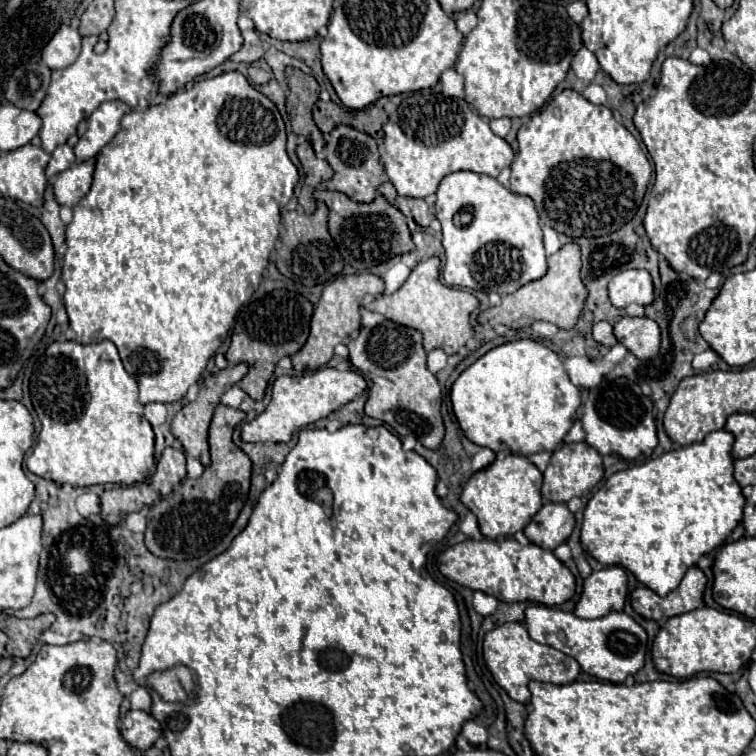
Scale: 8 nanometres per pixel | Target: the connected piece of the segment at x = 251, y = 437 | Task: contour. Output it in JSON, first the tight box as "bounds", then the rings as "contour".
{"bounds":[242,367,366,443],"contour":[[[322,367],[310,375],[288,377],[282,375],[274,381],[272,401],[254,421],[242,427],[242,439],[250,443],[264,443],[264,441],[290,441],[292,433],[300,427],[312,425],[318,419],[328,417],[338,407],[350,403],[354,397],[362,395],[366,389],[366,379],[356,373],[354,369],[338,371],[332,367]]]}

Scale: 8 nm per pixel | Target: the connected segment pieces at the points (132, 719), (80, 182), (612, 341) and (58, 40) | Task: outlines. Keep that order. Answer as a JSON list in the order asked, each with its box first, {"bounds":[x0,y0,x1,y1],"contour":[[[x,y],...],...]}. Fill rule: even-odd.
[{"bounds":[120,709,162,751],"contour":[[[132,709],[120,721],[120,733],[134,749],[146,751],[162,735],[162,727],[150,713]]]},{"bounds":[54,159,94,207],"contour":[[[88,159],[84,163],[72,165],[66,171],[62,171],[54,181],[54,195],[60,205],[74,207],[76,201],[80,201],[92,185],[92,173],[94,173],[94,159]]]},{"bounds":[592,321,616,347],"contour":[[[600,321],[600,323],[596,323],[594,329],[592,329],[592,333],[594,333],[594,339],[596,339],[598,343],[602,343],[602,345],[606,345],[606,347],[616,345],[616,337],[614,337],[614,333],[612,333],[612,325],[610,325],[608,321]]]},{"bounds":[42,25,82,69],"contour":[[[64,25],[42,49],[42,63],[46,63],[50,69],[64,69],[78,59],[80,49],[82,49],[80,33]]]}]

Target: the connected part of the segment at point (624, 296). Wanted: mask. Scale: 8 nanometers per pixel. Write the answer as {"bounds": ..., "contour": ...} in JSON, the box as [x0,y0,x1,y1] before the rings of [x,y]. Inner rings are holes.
{"bounds":[608,269,654,309],"contour":[[[628,269],[618,273],[608,285],[610,301],[614,307],[624,309],[632,303],[650,305],[654,301],[652,277],[644,269]]]}

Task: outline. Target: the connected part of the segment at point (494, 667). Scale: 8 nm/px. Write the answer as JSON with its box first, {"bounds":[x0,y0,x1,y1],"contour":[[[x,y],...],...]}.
{"bounds":[484,623,580,703],"contour":[[[504,623],[492,631],[486,633],[484,637],[484,661],[496,679],[500,687],[506,689],[506,693],[518,701],[518,703],[528,703],[530,701],[530,691],[528,683],[534,681],[544,681],[544,683],[554,683],[554,685],[566,685],[576,681],[580,673],[580,665],[574,657],[564,655],[562,651],[540,645],[534,639],[530,639],[524,623]]]}

